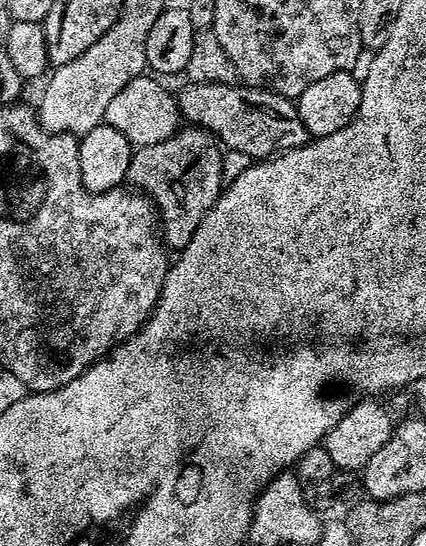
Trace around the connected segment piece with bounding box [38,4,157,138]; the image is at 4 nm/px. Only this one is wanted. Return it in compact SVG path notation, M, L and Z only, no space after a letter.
M144 4L131 8L132 5L110 31L94 42L94 46L90 46L90 50L51 69L47 77L48 85L38 103L40 122L49 132L69 132L71 136L83 138L88 131L104 124L106 108L110 102L114 102L114 94L145 71L148 59L144 44L148 41L150 30L156 25L157 13L151 12Z

